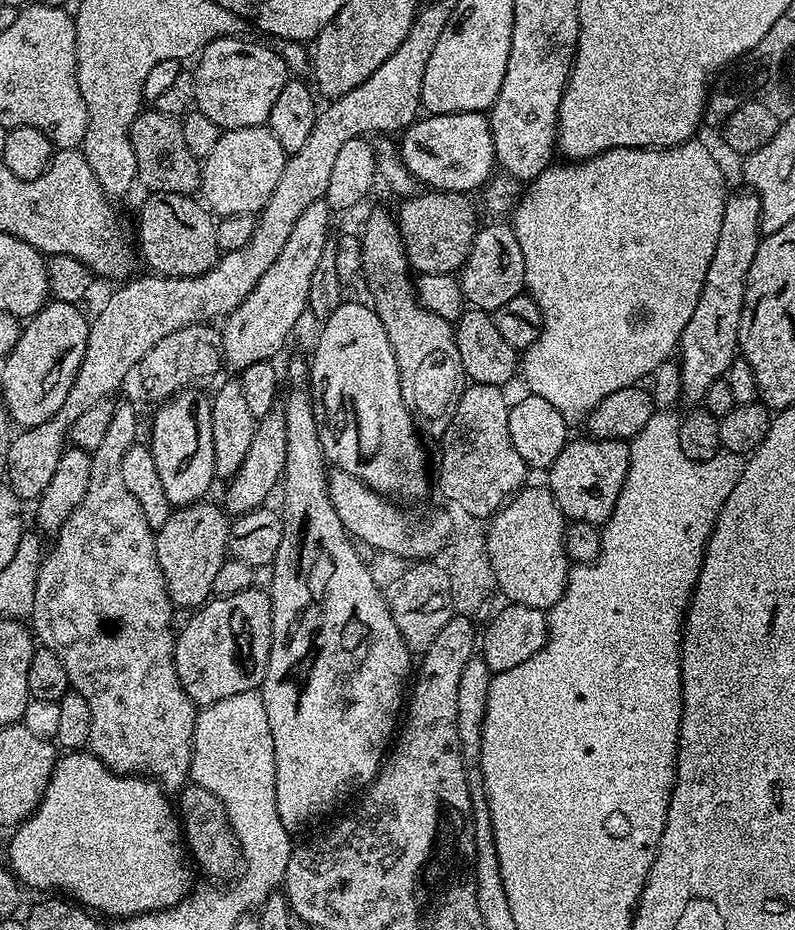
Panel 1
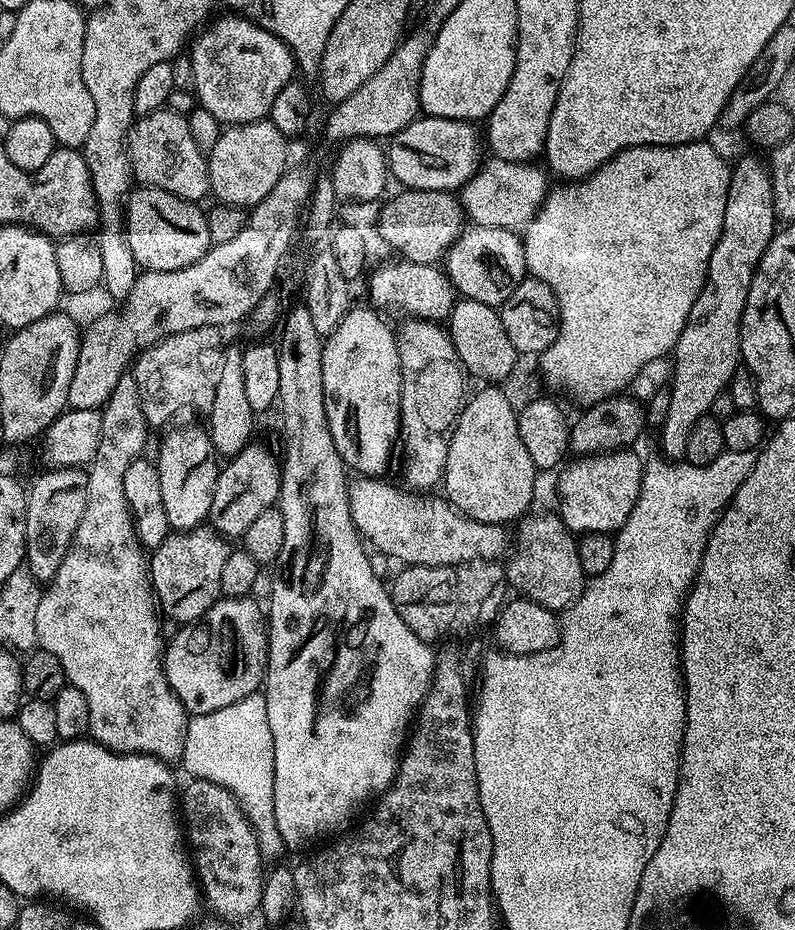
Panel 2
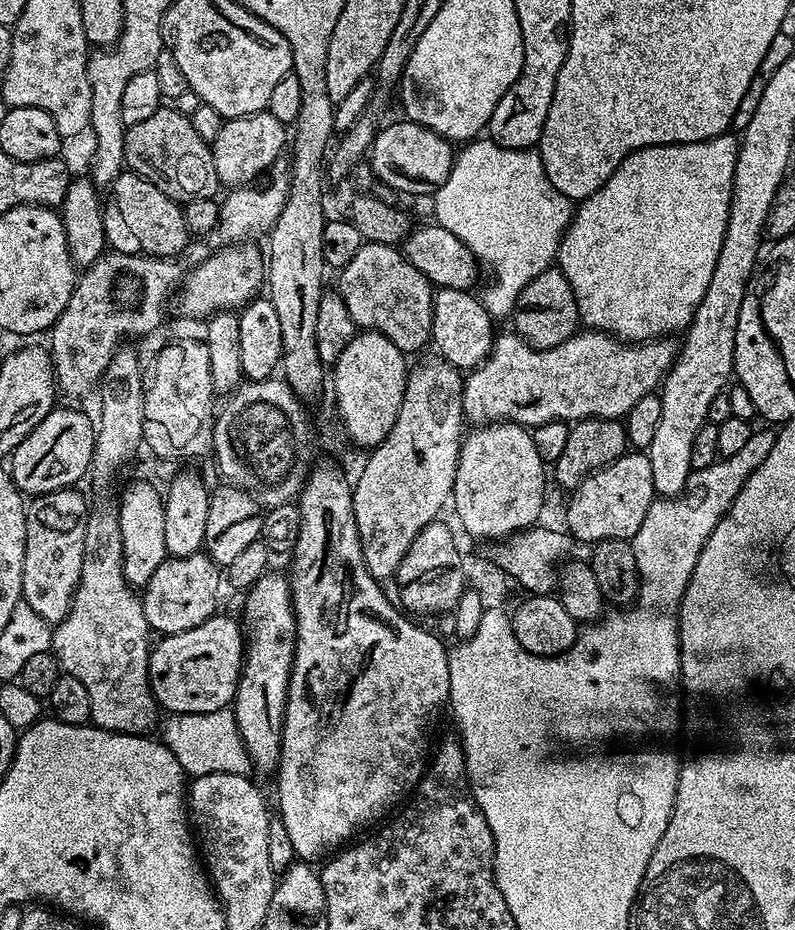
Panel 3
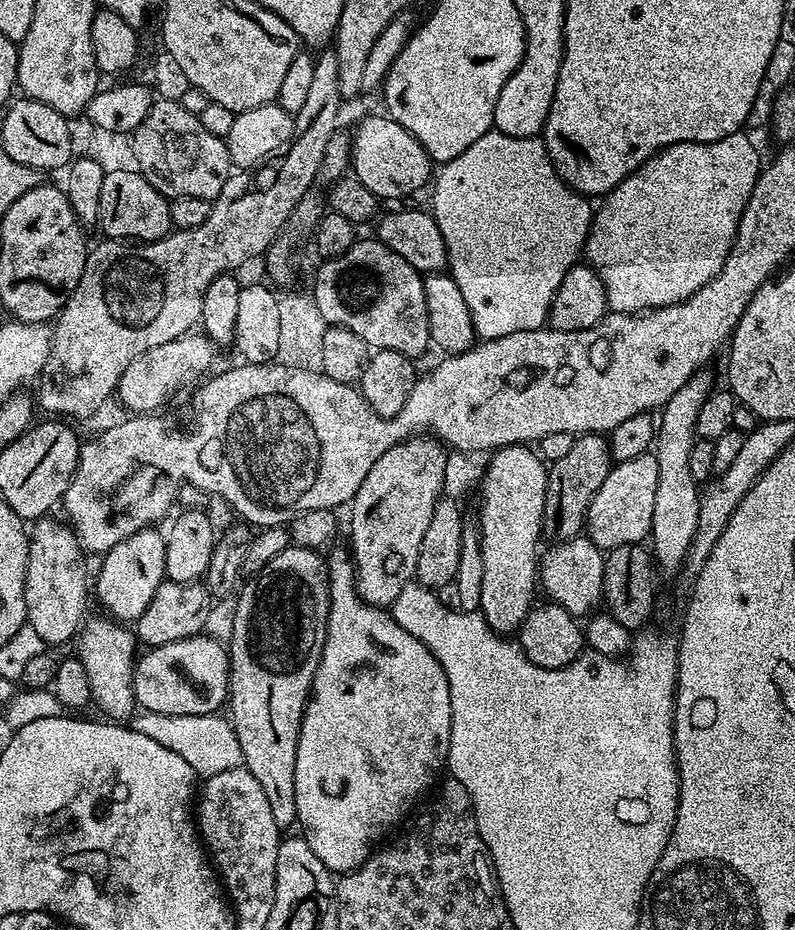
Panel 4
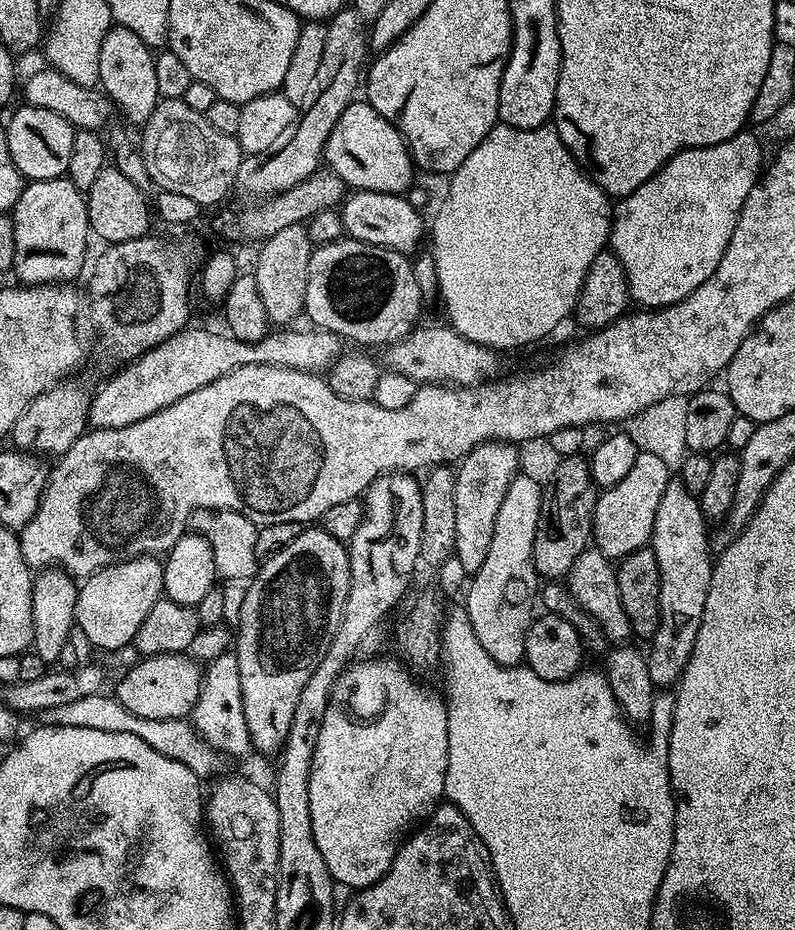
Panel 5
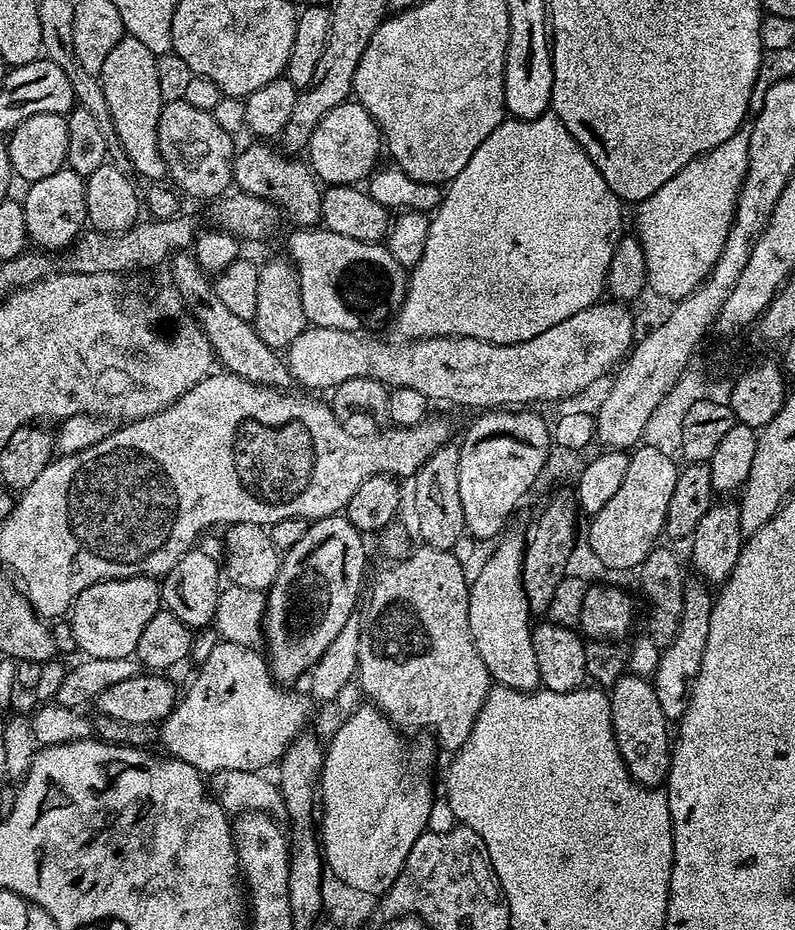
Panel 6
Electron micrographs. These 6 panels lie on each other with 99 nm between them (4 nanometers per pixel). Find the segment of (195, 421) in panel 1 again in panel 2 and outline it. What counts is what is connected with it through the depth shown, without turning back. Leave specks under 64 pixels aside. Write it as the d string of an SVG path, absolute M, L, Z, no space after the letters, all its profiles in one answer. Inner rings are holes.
M206 434L170 436L161 446L160 453L154 456L158 479L162 482L162 506L166 506L169 529L187 532L201 527L209 519L215 482L222 469L220 464L216 465L216 460L217 453Z

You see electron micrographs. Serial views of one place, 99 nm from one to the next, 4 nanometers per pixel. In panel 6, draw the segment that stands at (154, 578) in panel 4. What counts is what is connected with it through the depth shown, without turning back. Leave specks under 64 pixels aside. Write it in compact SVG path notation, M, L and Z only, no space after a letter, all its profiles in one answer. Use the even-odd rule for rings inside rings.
M151 576L103 580L78 594L70 609L72 633L79 651L88 658L128 658L135 653L138 638L150 618L161 611L160 584Z

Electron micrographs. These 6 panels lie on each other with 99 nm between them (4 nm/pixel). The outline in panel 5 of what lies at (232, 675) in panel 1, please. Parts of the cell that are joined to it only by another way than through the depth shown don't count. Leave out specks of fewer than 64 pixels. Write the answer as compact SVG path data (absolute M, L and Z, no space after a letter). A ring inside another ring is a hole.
M158 654L137 659L137 664L116 684L114 695L138 718L185 719L198 702L202 668L188 654Z

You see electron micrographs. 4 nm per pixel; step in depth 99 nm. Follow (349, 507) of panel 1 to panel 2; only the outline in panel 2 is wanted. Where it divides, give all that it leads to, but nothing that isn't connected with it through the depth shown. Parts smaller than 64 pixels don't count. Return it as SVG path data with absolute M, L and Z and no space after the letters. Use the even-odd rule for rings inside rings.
M384 478L356 479L348 486L354 526L373 549L376 547L378 551L401 560L401 565L425 564L452 568L468 566L477 560L500 562L509 555L509 529L503 524L470 520L463 512L456 511L447 499L427 500L424 494L404 493L387 484Z

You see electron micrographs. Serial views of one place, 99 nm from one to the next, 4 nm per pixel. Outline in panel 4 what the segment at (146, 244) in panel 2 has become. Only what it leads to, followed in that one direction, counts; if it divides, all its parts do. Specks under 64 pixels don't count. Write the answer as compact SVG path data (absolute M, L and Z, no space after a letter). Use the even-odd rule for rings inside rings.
M125 166L121 171L105 172L102 178L98 228L108 238L127 238L132 242L161 240L173 231L169 203L169 197L163 196L138 170Z

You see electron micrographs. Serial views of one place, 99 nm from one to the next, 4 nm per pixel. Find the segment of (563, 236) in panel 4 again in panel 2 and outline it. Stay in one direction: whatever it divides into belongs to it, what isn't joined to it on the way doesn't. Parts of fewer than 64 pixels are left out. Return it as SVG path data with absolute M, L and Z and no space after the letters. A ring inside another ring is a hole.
M485 159L459 193L458 199L464 216L481 228L520 230L531 224L536 213L544 207L545 197L550 191L545 169L535 168L536 166L532 162L519 164L509 160Z

